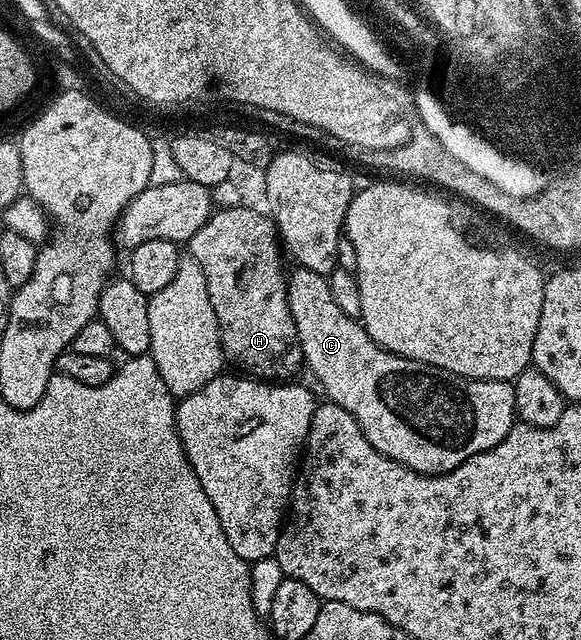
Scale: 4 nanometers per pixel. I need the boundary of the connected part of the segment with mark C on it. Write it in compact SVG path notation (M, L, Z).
M296 267L293 272L293 275L291 272L287 276L288 304L290 305L290 313L294 317L294 325L298 329L298 341L304 354L304 363L316 374L321 389L328 394L325 396L331 402L342 405L342 409L346 409L346 413L350 413L350 417L354 417L354 421L358 421L366 441L370 441L370 445L374 445L374 449L378 449L378 453L406 465L411 471L416 471L420 475L444 475L458 465L462 465L462 461L466 461L483 451L494 449L494 445L498 445L498 441L502 441L502 437L506 437L506 433L510 433L512 424L517 422L518 419L516 416L515 389L511 382L502 379L464 379L461 375L451 375L450 372L437 367L431 367L425 363L419 363L413 359L398 357L394 353L390 353L385 347L379 347L368 336L368 330L360 319L350 317L346 313L342 313L342 309L338 309L338 304L334 301L334 293L330 293L330 285L325 276L314 273L305 267Z

